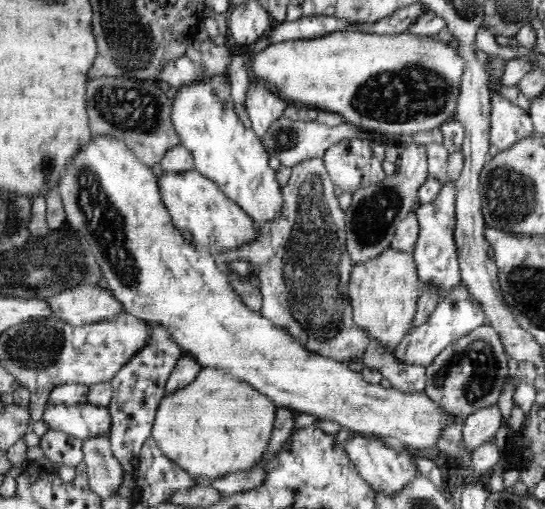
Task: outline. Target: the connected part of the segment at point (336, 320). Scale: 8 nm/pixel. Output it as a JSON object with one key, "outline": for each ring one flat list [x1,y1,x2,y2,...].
{"outline":[[323,159,302,160,291,170,288,184,282,189,281,214,257,226,258,239,242,251,225,251,222,259,248,261,258,270,255,284,262,294,259,313,274,325,286,330,308,351,342,363,362,363,377,369,400,392,425,392,425,369,400,364,391,350,375,341,353,320,349,279,353,261,347,250,344,210,338,206,335,186]]}

